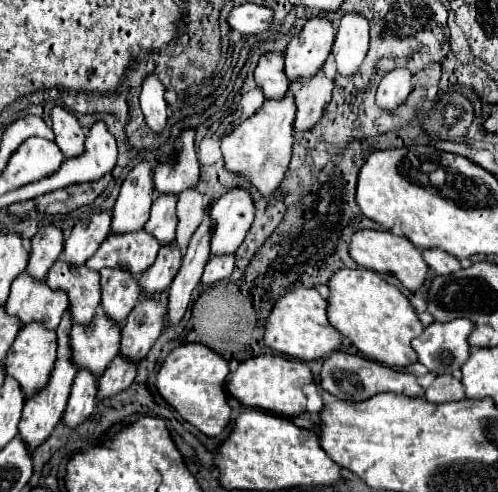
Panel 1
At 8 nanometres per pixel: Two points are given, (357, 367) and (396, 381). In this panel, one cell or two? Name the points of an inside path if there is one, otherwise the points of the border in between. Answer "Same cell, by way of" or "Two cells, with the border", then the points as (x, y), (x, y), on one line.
Same cell, by way of (376, 370)

